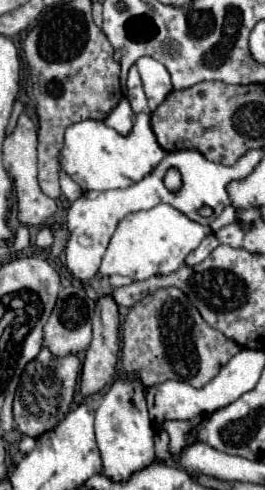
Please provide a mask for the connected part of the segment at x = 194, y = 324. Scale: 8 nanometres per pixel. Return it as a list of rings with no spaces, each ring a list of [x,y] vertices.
[[[161,288],[129,310],[123,322],[121,376],[137,376],[145,388],[165,380],[181,380],[195,388],[211,382],[241,346],[211,328],[179,288]]]

